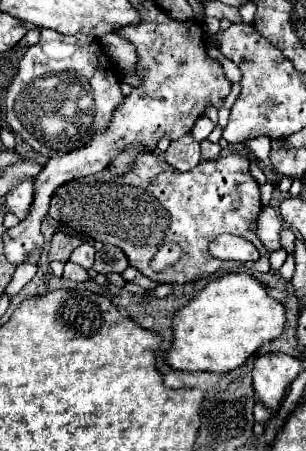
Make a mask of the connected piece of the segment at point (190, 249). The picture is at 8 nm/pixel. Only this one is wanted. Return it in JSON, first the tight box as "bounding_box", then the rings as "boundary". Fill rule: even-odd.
{"bounding_box":[50,153,268,283],"boundary":[[[144,153],[124,177],[104,169],[62,185],[52,195],[50,217],[94,241],[118,245],[132,267],[160,283],[188,283],[216,273],[220,261],[208,253],[208,245],[222,233],[250,241],[260,253],[252,269],[268,273],[268,251],[260,245],[260,239],[250,233],[250,223],[260,213],[260,185],[250,177],[248,167],[250,161],[244,155],[224,155],[214,161],[200,161],[194,169],[182,173],[170,167],[160,153]],[[166,243],[180,245],[182,257],[166,271],[152,271],[150,261]]]}

